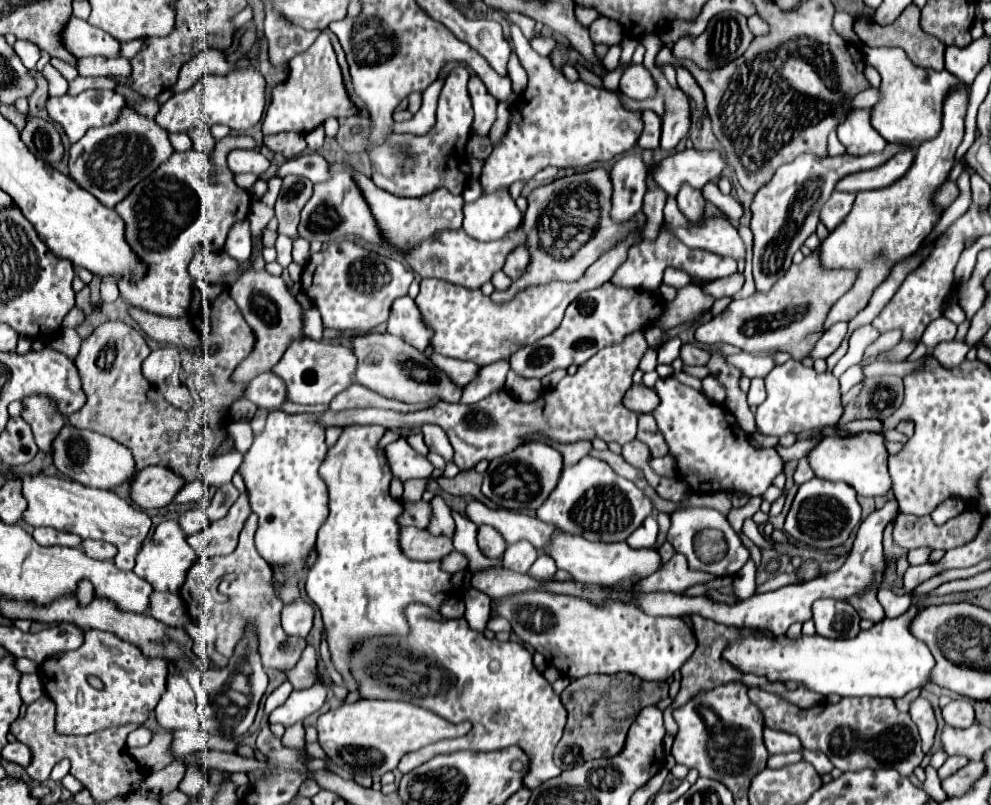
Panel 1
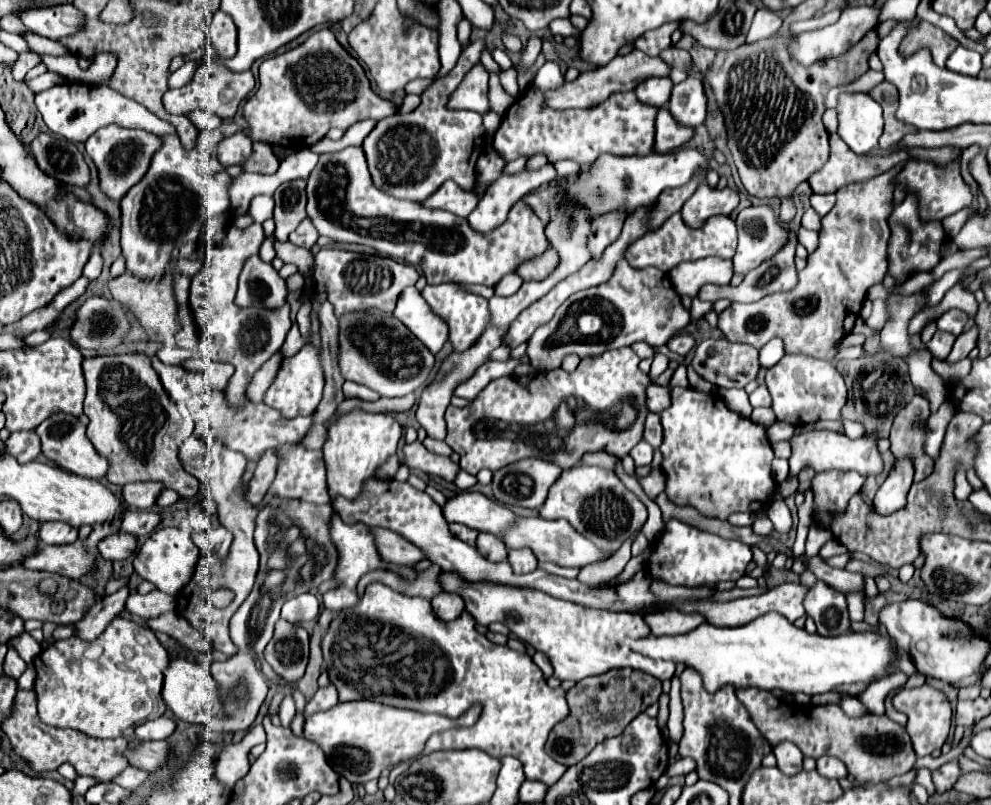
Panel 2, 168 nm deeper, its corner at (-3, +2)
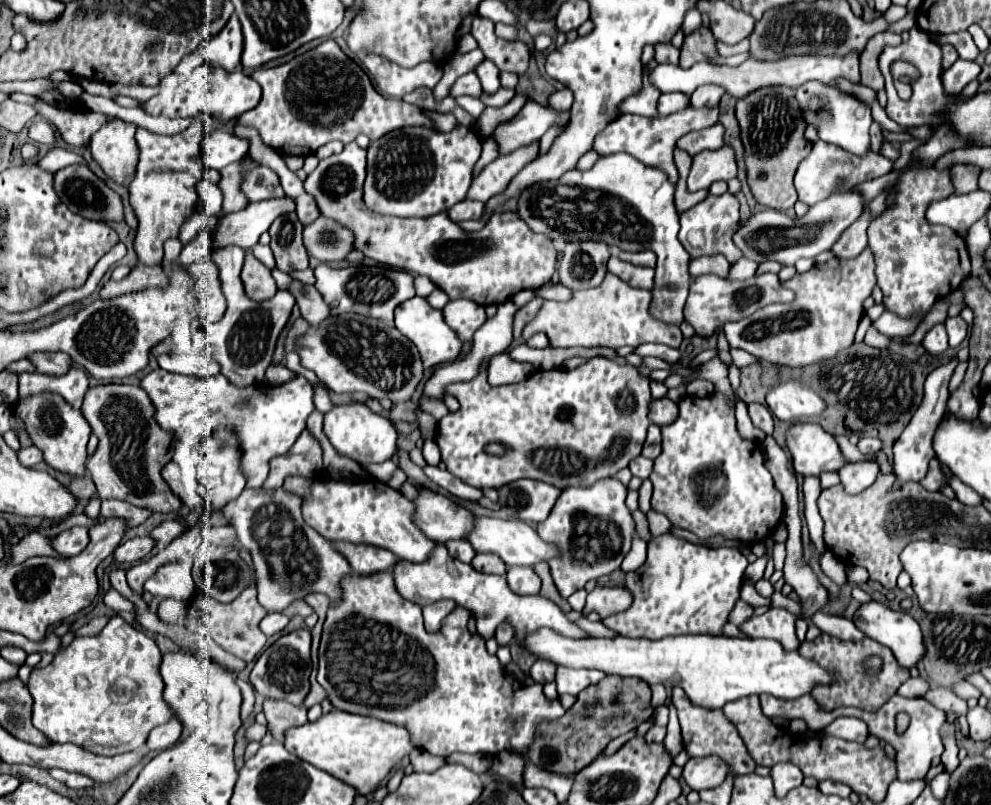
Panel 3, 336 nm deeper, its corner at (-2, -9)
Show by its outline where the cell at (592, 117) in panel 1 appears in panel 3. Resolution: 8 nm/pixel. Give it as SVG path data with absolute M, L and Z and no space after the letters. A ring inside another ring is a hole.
M686 108L682 112L670 114L670 116L658 116L658 118L646 118L646 116L636 116L636 114L620 114L616 120L612 120L602 132L596 134L592 150L598 152L598 156L608 156L616 152L626 152L646 166L656 166L664 170L670 178L670 182L678 182L678 170L674 166L674 146L680 136L692 130L702 130L706 126L712 126L718 120L718 108L712 110L694 110Z

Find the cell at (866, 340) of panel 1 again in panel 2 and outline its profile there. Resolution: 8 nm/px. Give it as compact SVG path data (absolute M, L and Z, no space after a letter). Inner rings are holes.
M875 299L871 301L873 303L873 311L871 311L871 317L867 319L867 325L873 327L877 333L883 329L885 325L885 319L887 319L887 313L885 313L885 301L881 299Z

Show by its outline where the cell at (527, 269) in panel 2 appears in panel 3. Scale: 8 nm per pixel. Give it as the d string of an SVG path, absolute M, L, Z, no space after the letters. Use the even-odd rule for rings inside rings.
M550 280L546 286L540 286L540 288L532 288L536 292L536 296L542 296L544 300L568 300L572 290L562 286L560 282L554 282Z

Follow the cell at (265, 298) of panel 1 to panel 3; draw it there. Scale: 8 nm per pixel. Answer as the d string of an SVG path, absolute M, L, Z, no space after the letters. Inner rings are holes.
M246 254L246 262L242 268L242 282L246 296L256 302L270 300L278 292L270 270L262 262L258 262L252 254Z

